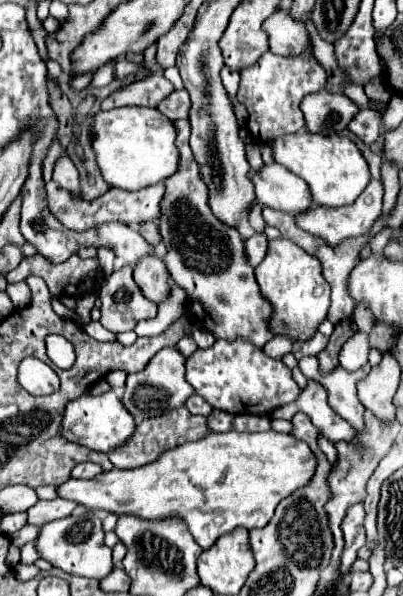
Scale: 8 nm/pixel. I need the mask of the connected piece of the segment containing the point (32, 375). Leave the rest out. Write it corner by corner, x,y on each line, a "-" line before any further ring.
25,358
18,367
18,382
33,396
44,396
60,388
56,372
48,364
34,358

